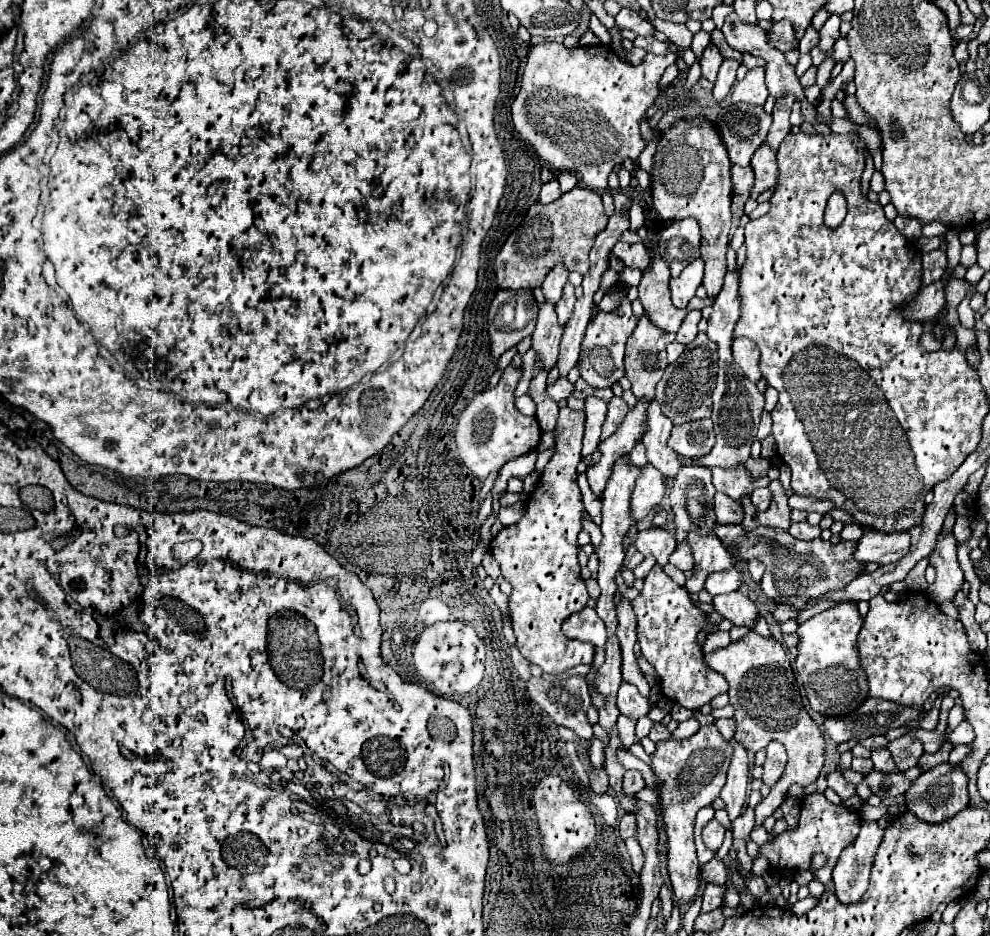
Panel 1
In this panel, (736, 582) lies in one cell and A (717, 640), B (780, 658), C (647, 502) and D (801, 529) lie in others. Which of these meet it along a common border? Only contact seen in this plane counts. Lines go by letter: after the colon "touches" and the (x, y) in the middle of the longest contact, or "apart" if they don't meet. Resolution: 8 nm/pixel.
A: apart
B: apart
C: apart
D: apart

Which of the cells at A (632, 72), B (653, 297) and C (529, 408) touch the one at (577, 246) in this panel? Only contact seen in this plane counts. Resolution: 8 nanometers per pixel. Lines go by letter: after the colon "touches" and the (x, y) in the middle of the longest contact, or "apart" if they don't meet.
A: touches (589, 188)
B: apart
C: apart

